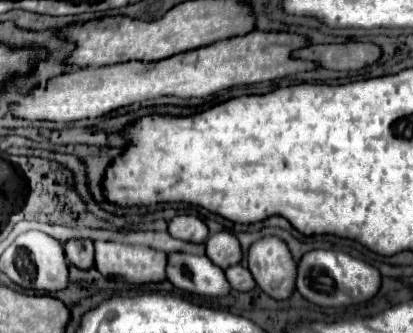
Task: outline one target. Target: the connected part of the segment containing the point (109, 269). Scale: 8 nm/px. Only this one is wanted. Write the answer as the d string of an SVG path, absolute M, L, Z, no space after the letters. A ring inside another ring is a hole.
M96 241L96 269L108 279L122 279L132 285L166 281L168 255L110 241Z

